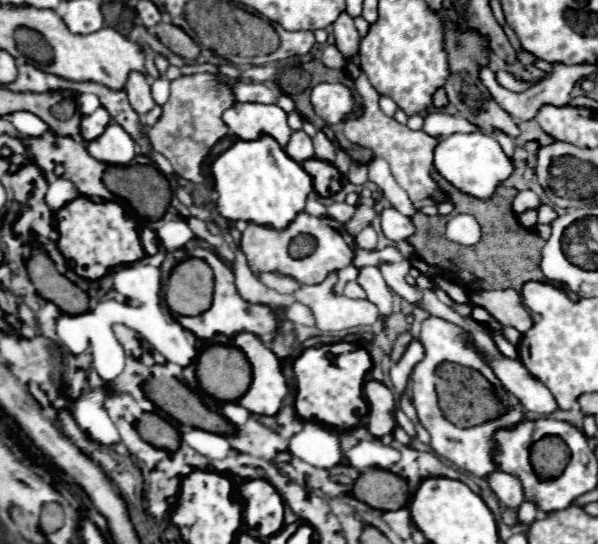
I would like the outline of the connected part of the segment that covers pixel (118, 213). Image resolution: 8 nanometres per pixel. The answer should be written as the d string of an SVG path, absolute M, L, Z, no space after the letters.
M76 197L56 211L56 229L60 233L56 243L60 253L72 265L74 273L84 279L102 279L110 269L144 257L136 221L114 201L96 203L86 197Z

